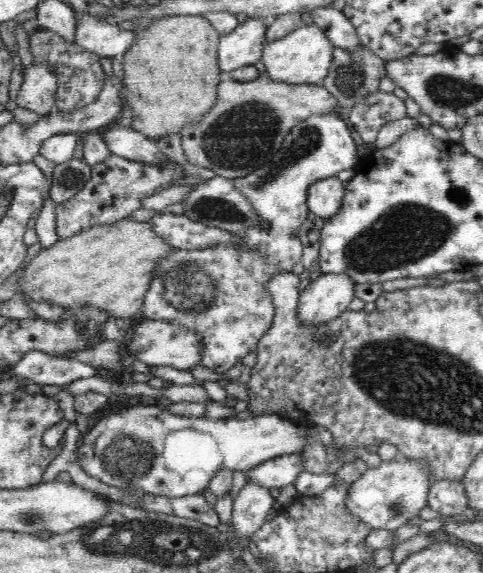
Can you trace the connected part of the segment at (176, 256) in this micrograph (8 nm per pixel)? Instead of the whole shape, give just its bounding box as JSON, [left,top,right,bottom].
[139,114,357,373]

